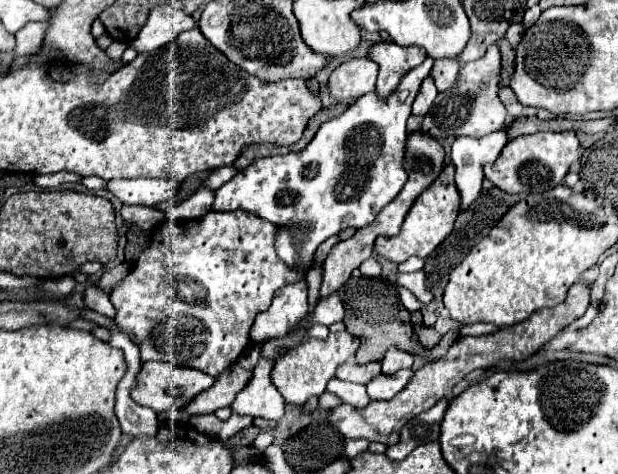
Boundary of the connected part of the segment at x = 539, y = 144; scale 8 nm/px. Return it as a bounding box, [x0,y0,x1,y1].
[485,131,579,193]

